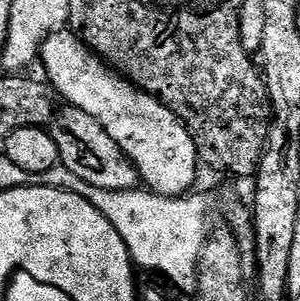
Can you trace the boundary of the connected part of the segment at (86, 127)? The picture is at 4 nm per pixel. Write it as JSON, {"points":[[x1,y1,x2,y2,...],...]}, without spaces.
{"points":[[66,104,60,113,49,123,50,135,58,145,58,161,64,168,68,168,73,175,78,176,87,184,95,188,112,190,137,190,140,186,138,169,134,161,127,156,121,143,117,141,88,112]]}

